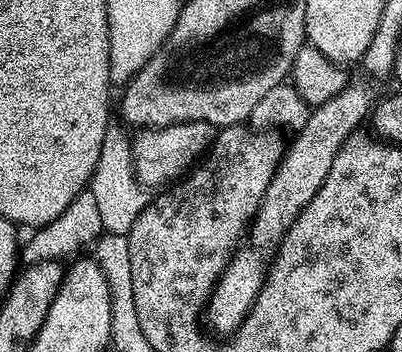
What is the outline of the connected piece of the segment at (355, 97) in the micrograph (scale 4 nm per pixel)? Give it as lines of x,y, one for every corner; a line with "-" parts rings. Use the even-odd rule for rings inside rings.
357,82
354,86
353,83
346,85
345,89
331,96
331,100
327,100
322,106
312,107
307,124
303,124
303,128
292,135
293,142
291,138
271,184
267,184
267,192
259,204
257,214
249,223
247,241
238,246
237,253
225,265
225,270
209,297
209,305
203,318
207,326
209,321
214,335
232,336
241,327
263,288
265,278
269,275
269,266
277,257
277,249
281,247
282,240
303,212
303,208
311,204
315,192
323,188
323,180
327,180
327,172
331,172
331,164
335,164
335,156
339,156
341,145
360,127
357,125
364,118
366,121
372,115
378,101
379,93
377,94
375,83

